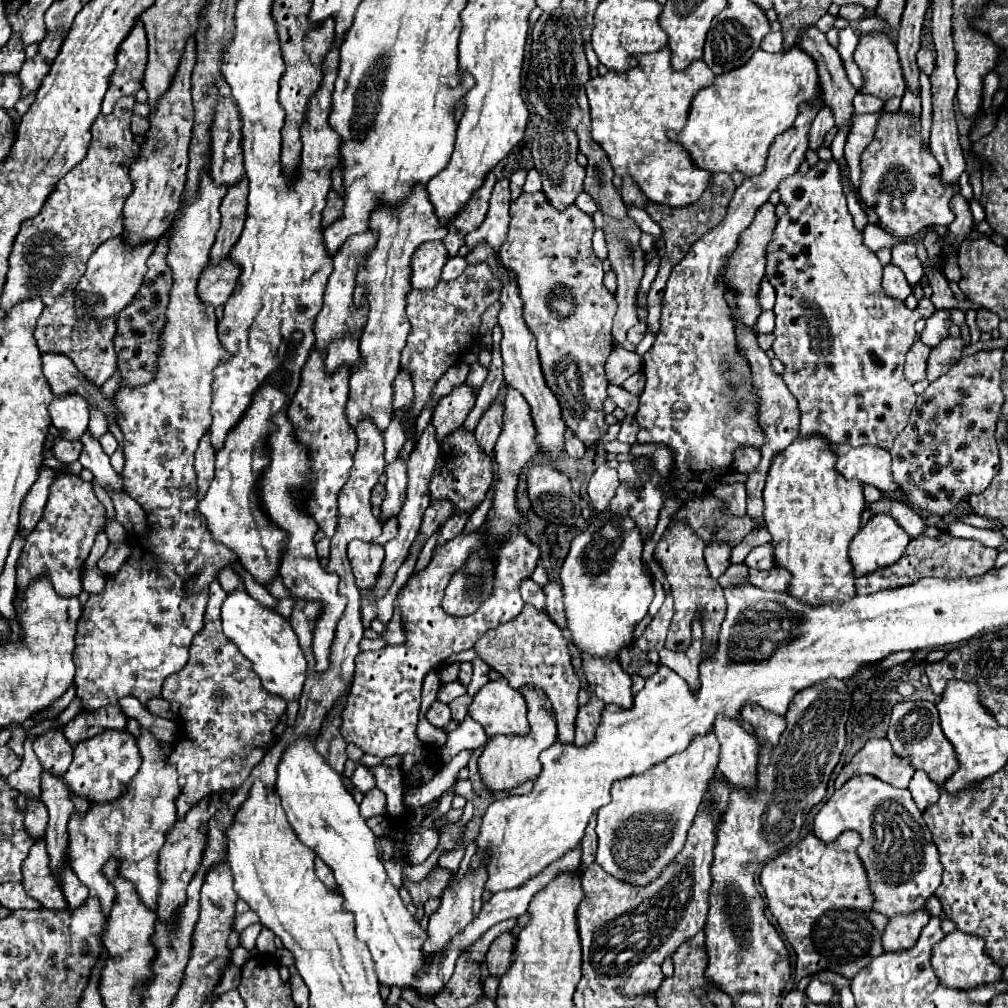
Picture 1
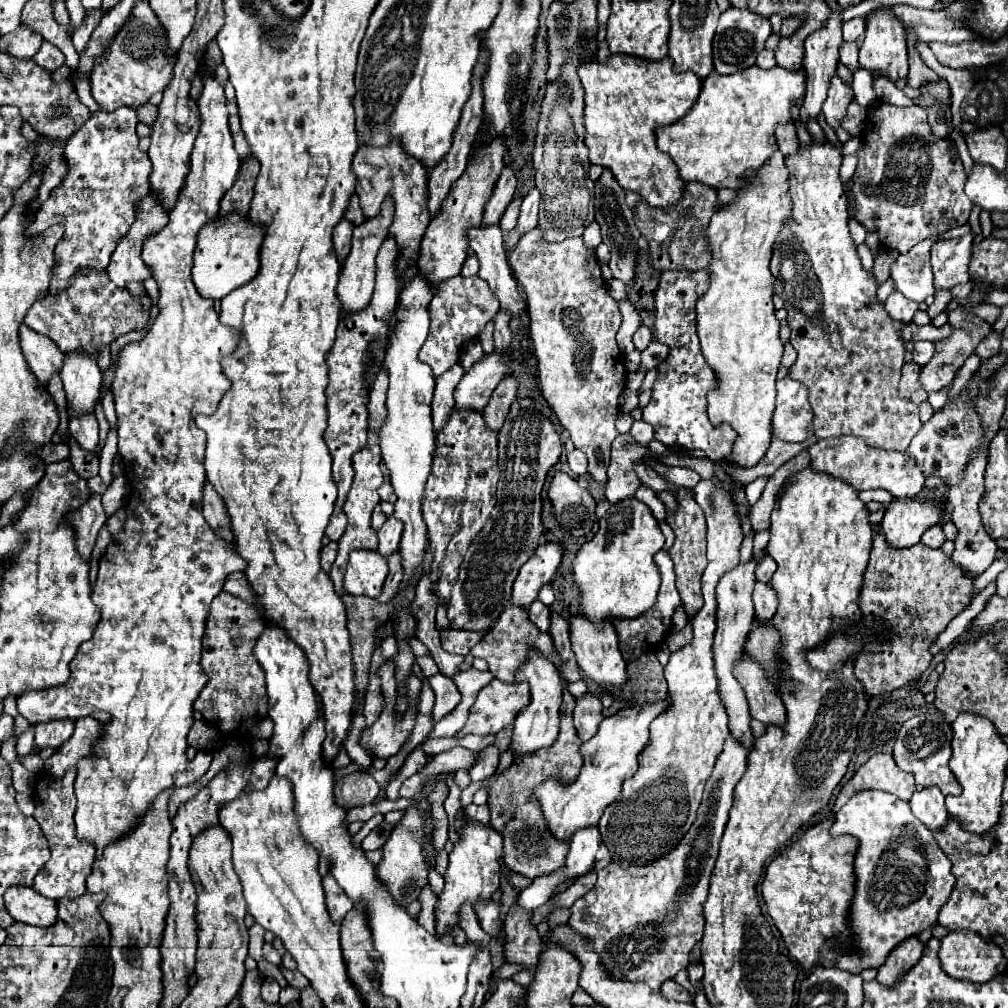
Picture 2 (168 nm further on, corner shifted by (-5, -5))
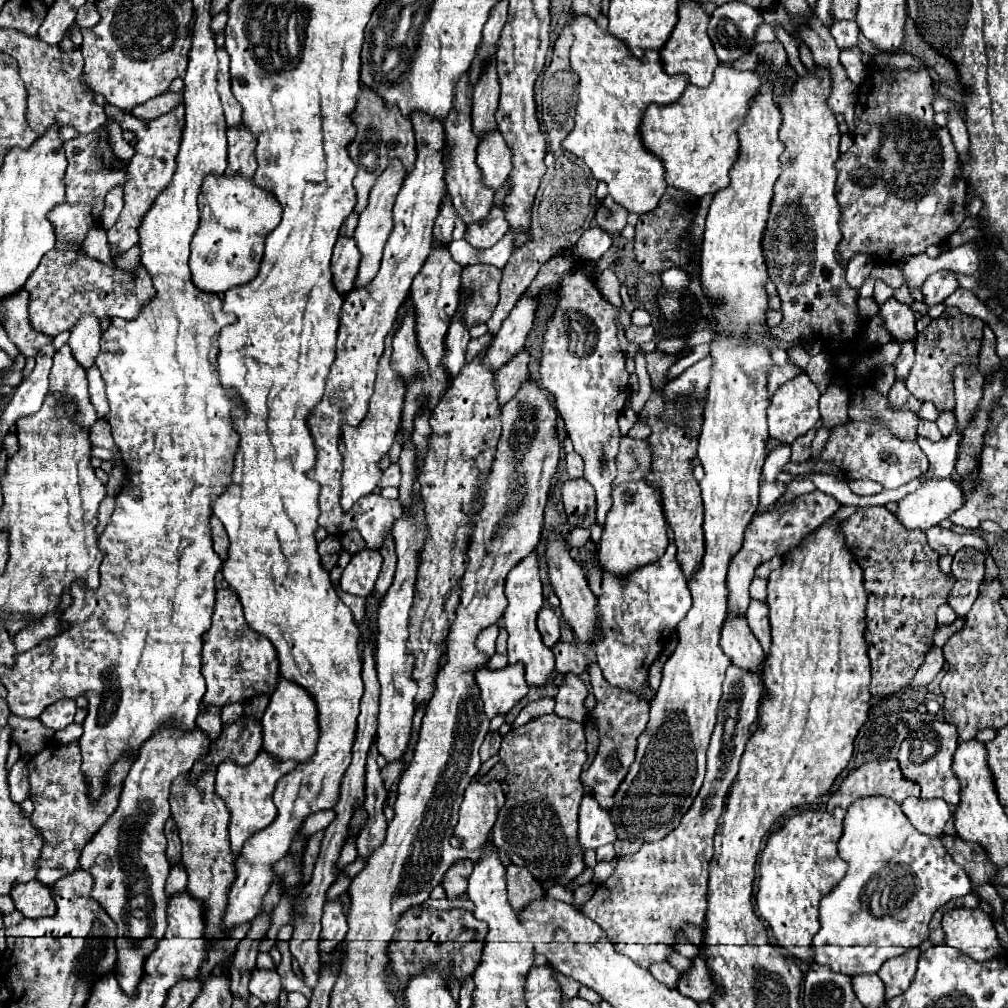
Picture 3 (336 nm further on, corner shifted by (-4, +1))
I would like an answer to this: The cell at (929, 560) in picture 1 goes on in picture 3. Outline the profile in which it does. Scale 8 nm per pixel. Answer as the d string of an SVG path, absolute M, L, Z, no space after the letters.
M882 506L858 508L838 528L864 572L864 588L868 592L866 644L872 660L870 694L874 698L886 696L906 686L922 666L938 626L934 616L936 608L946 604L954 578L952 574L940 572L938 554L930 550L926 532L906 530L896 516Z

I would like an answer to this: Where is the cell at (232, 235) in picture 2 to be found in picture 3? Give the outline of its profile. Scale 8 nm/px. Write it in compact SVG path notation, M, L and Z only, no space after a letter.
M212 174L206 182L202 182L198 208L200 226L190 246L192 282L204 292L224 294L226 290L256 278L264 252L264 240L282 218L282 206L278 206L274 194L254 186L248 178L240 178L240 174Z

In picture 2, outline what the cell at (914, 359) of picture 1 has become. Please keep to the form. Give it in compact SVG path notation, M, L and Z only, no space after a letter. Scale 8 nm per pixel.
M907 362L903 366L903 376L899 382L899 396L913 400L915 404L921 404L927 400L927 392L923 392L923 388L919 388L919 372L921 366L917 366L915 362Z

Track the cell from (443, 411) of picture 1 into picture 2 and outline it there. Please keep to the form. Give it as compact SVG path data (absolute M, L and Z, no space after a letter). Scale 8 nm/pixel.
M489 354L479 360L455 388L455 410L477 410L481 412L497 384L509 372L509 356Z

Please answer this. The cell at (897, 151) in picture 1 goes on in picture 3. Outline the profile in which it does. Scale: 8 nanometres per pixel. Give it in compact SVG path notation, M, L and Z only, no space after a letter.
M870 66L868 68L868 76L866 80L858 86L858 98L856 98L856 106L854 106L854 144L848 152L840 154L838 162L834 164L838 170L838 180L836 180L836 198L840 204L840 230L842 230L842 240L838 244L838 262L842 262L842 266L846 266L846 262L854 256L854 254L868 254L880 260L888 260L892 264L898 264L900 260L912 256L912 254L922 254L930 244L942 244L948 240L950 234L954 234L960 224L966 220L966 182L962 182L960 178L960 164L958 164L958 154L956 148L952 144L952 136L948 132L948 128L942 128L934 122L934 90L932 90L932 80L930 74L926 72L926 68L920 70L882 70L878 66Z

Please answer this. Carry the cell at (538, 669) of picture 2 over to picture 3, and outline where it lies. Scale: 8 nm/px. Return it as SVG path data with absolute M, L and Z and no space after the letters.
M532 550L506 578L506 598L508 608L502 616L502 626L508 632L508 662L516 664L522 662L526 668L526 682L530 686L544 686L546 680L550 680L550 674L554 670L554 652L544 646L540 632L536 628L536 616L542 608L544 596L542 596L542 582L538 576L538 556L536 550Z

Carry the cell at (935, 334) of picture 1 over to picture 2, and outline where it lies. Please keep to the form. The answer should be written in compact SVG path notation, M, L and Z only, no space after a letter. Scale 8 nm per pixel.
M929 340L915 342L915 350L913 350L913 362L917 362L919 366L923 366L923 364L927 364L927 360L931 360L933 352L935 352L933 342L929 342Z

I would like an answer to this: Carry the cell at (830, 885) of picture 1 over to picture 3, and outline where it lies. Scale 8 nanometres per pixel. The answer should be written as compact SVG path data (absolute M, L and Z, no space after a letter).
M836 807L832 812L804 810L782 822L766 842L766 848L760 856L760 884L756 894L756 906L760 916L770 924L776 944L782 946L790 956L810 962L812 958L812 938L820 930L818 922L818 902L826 896L846 874L848 864L838 856L838 840L843 834L842 820L845 810Z

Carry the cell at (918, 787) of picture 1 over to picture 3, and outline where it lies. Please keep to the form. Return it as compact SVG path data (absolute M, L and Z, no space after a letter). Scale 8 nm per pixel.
M906 798L902 802L902 812L918 832L928 836L940 836L950 818L950 806L944 800Z

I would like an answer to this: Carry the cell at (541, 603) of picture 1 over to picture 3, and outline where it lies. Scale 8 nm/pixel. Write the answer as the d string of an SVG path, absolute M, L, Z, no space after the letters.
M542 608L538 614L538 630L542 634L542 640L548 648L552 648L558 638L560 638L560 624L558 624L558 616L554 614L552 608Z

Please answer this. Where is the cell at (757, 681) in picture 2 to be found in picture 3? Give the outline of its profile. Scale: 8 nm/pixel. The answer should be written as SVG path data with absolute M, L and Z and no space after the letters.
M728 616L722 632L720 632L720 646L726 656L730 656L732 664L758 672L762 666L762 646L754 638L754 634L748 628L746 616Z

